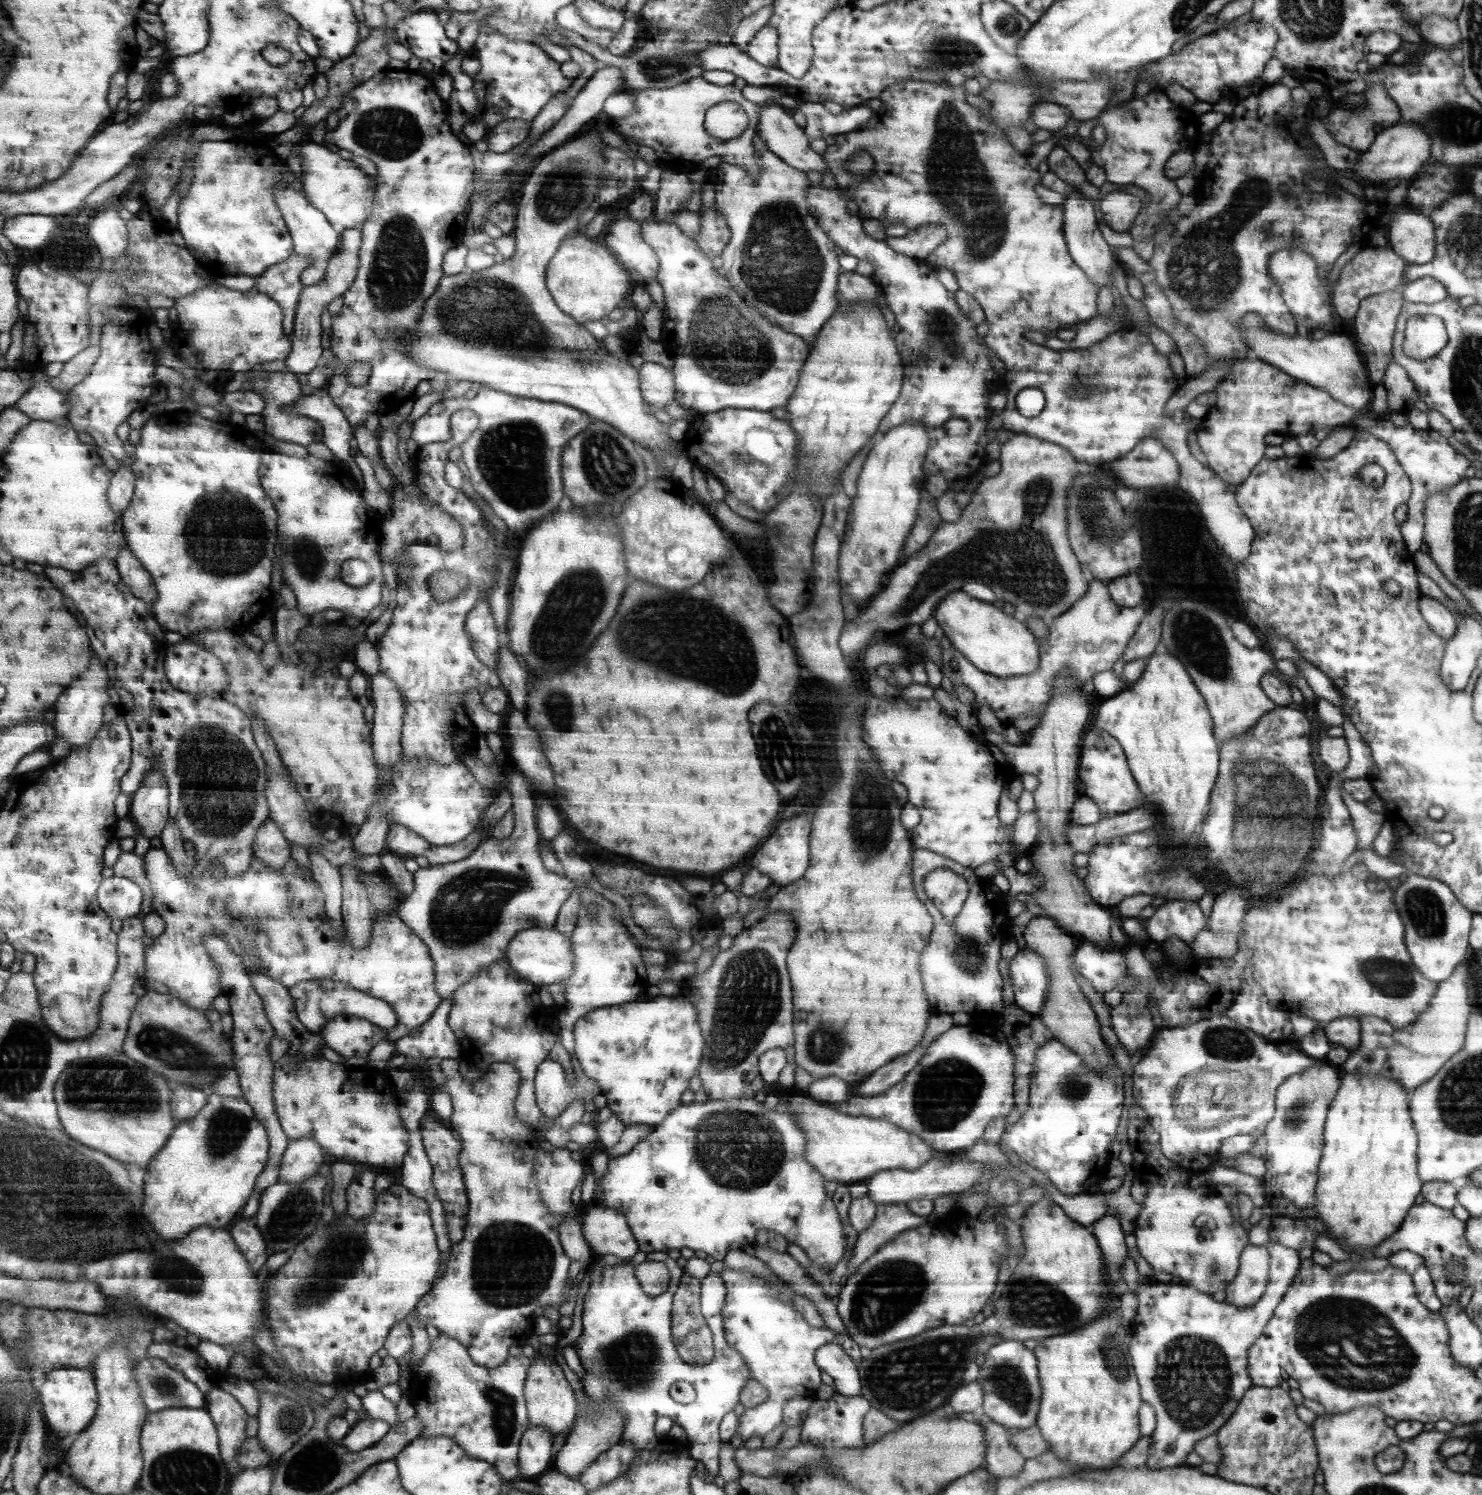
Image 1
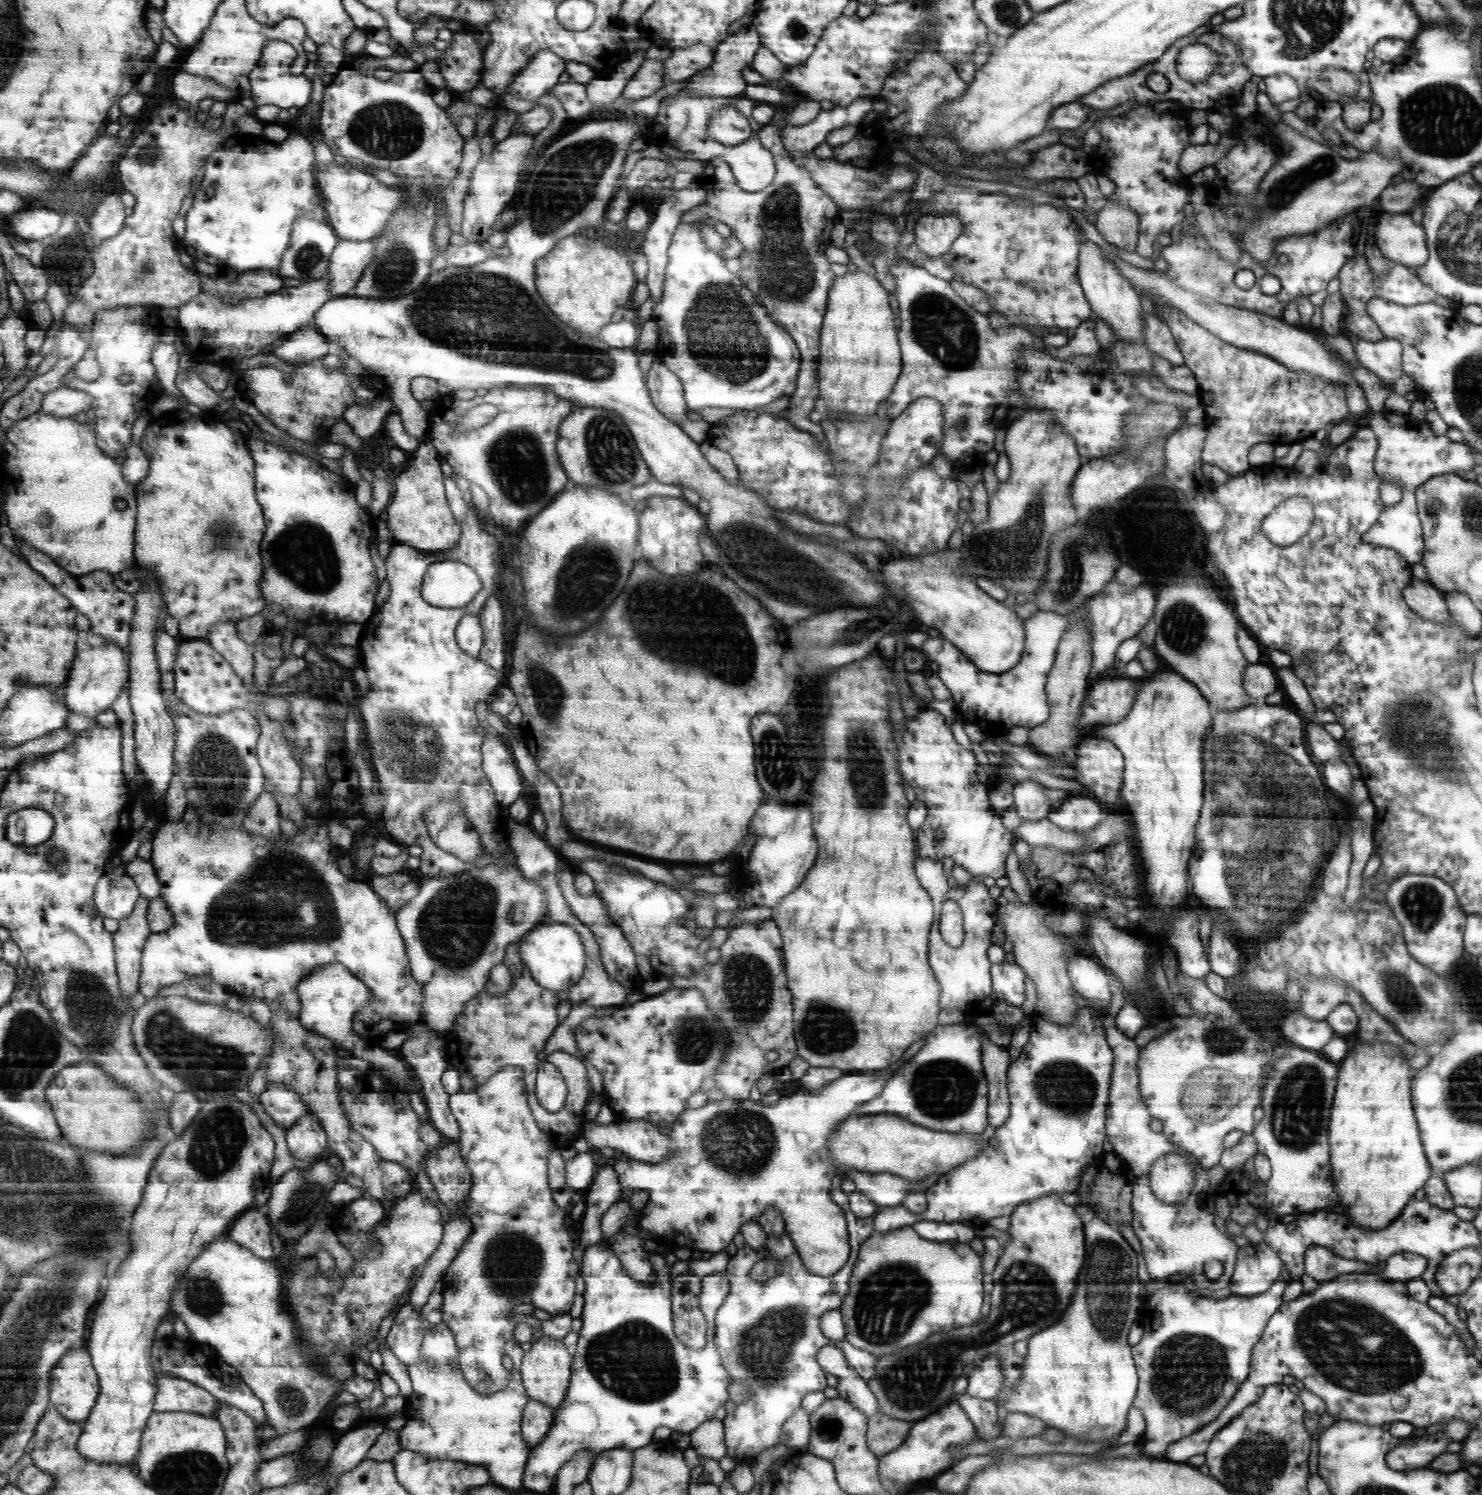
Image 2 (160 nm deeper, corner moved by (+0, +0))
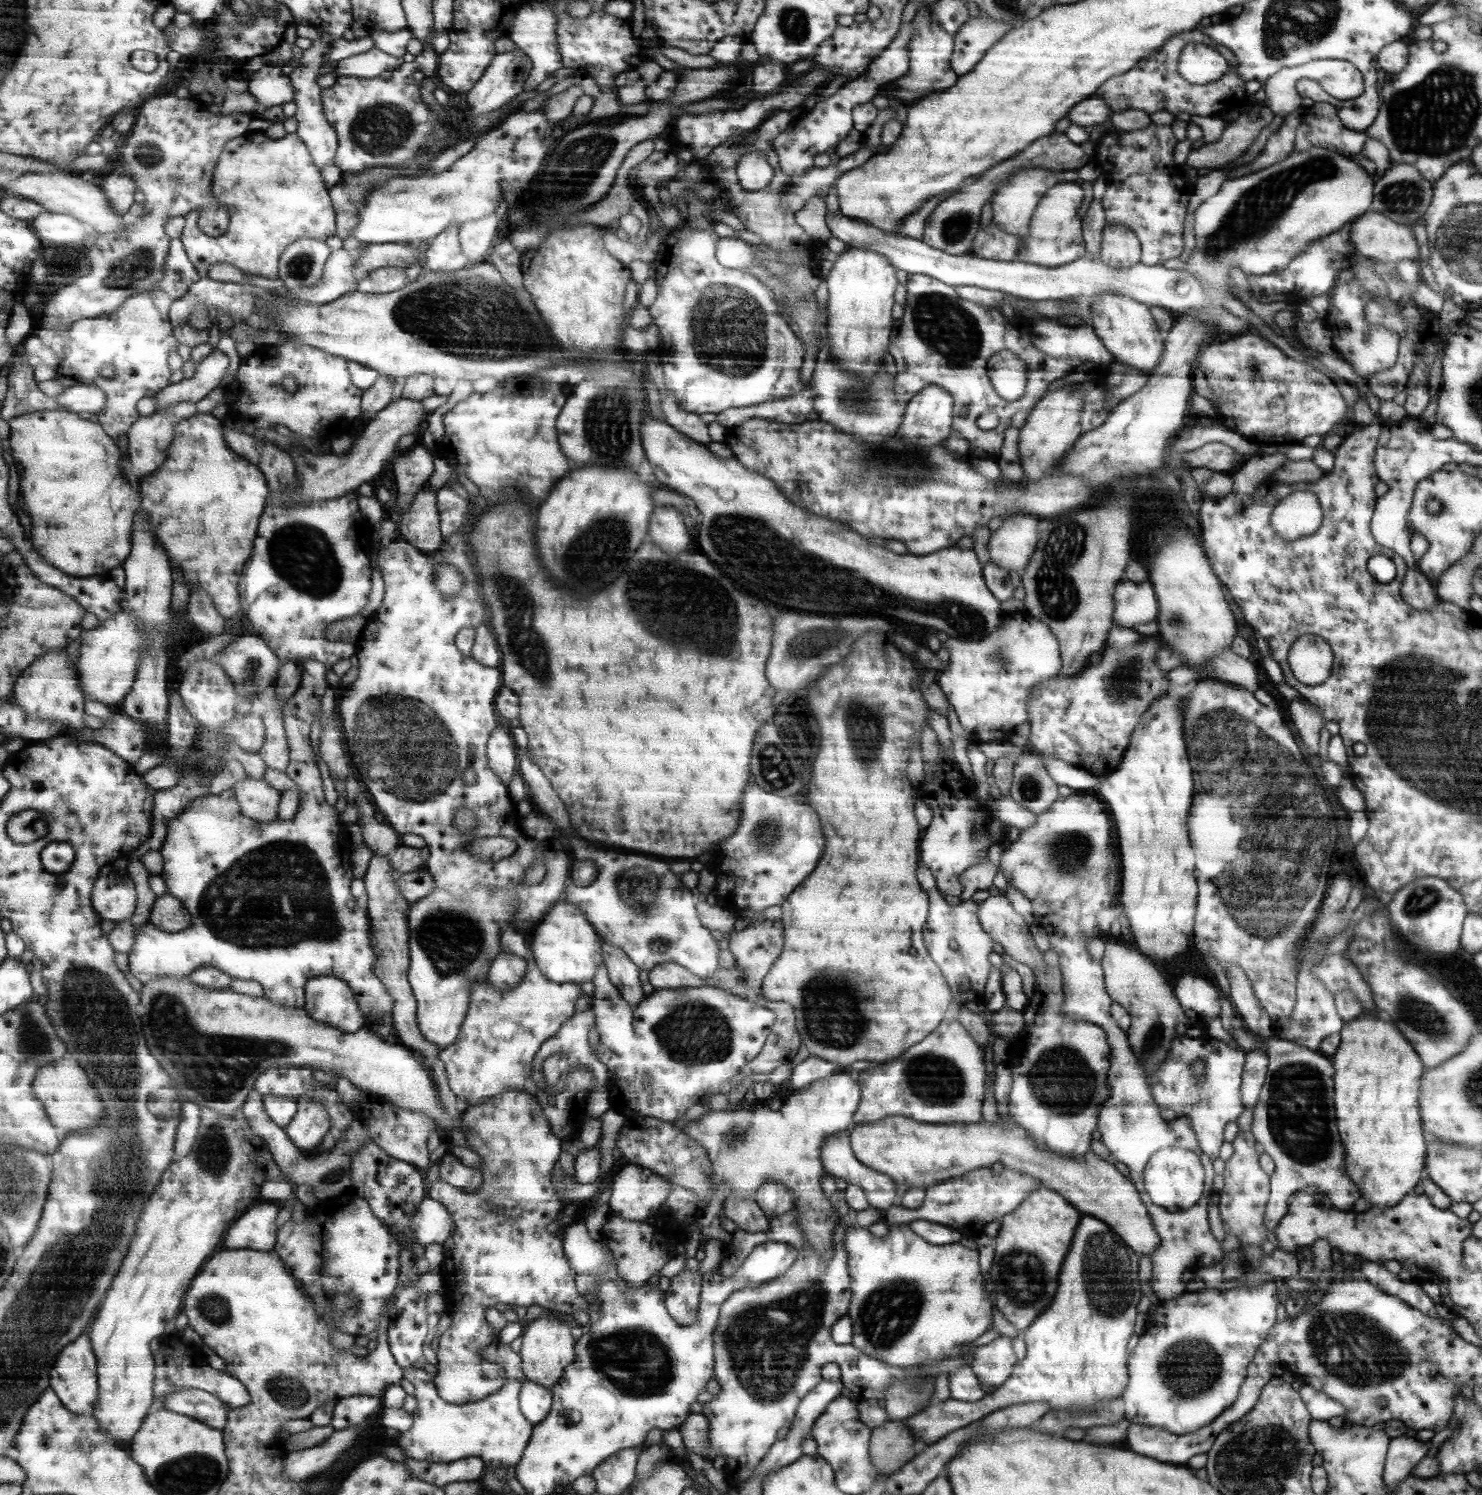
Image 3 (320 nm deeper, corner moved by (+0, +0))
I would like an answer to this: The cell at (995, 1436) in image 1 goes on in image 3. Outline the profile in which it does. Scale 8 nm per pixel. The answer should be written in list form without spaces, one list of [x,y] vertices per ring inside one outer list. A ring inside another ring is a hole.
[[[969,1364],[948,1372],[949,1399],[975,1402],[983,1398],[984,1392]]]

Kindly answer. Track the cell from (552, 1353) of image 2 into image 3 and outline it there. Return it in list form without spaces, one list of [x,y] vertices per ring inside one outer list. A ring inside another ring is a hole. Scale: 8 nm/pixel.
[[[551,1311],[551,1314],[545,1314],[545,1316],[530,1321],[524,1330],[519,1352],[528,1380],[541,1383],[552,1390],[559,1381],[563,1380],[568,1366],[576,1361],[577,1341],[573,1336],[571,1326],[561,1320],[557,1311]]]

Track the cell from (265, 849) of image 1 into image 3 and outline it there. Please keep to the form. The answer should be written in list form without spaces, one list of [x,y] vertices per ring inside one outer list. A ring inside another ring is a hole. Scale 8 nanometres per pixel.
[[[247,773],[245,779],[235,783],[234,789],[245,816],[262,823],[279,817],[282,791],[276,790],[263,779],[259,780]]]

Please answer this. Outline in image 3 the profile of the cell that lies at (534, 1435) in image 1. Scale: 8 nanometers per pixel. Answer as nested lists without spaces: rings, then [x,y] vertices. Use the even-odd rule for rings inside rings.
[[[528,1380],[520,1392],[520,1407],[524,1415],[535,1425],[544,1421],[551,1412],[554,1394],[541,1383]]]

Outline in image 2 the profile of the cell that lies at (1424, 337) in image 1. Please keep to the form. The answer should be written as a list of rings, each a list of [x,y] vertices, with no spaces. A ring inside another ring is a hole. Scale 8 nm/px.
[[[1345,305],[1343,320],[1340,324],[1340,334],[1353,346],[1353,354],[1360,366],[1372,372],[1381,382],[1391,383],[1403,373],[1402,354],[1404,344],[1394,338],[1383,338],[1376,341],[1366,341],[1354,335],[1345,328],[1345,316],[1349,308]]]

